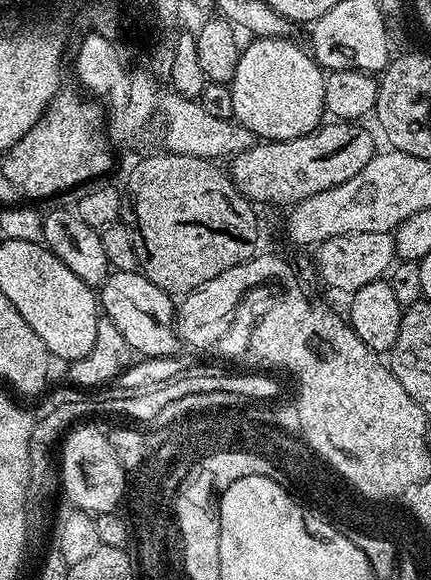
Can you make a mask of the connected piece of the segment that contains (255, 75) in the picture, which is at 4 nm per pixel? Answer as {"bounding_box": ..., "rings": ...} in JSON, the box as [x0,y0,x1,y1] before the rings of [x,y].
{"bounding_box":[228,37,326,143],"rings":[[[288,37],[281,39],[249,40],[250,44],[241,48],[234,80],[228,84],[232,93],[234,119],[244,129],[248,130],[262,141],[283,143],[296,137],[304,137],[312,133],[323,122],[326,106],[324,105],[324,85],[326,75],[318,66],[309,50],[297,47]]]}

